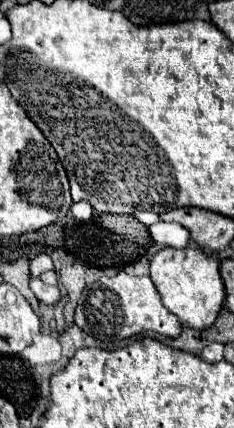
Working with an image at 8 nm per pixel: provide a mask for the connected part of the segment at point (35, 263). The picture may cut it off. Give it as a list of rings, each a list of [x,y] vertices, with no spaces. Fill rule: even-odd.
[[[45,253],[33,257],[31,263],[29,263],[29,271],[31,271],[33,277],[37,277],[37,275],[41,275],[43,271],[49,271],[49,269],[53,269],[53,261],[51,261],[51,257],[45,255]]]

